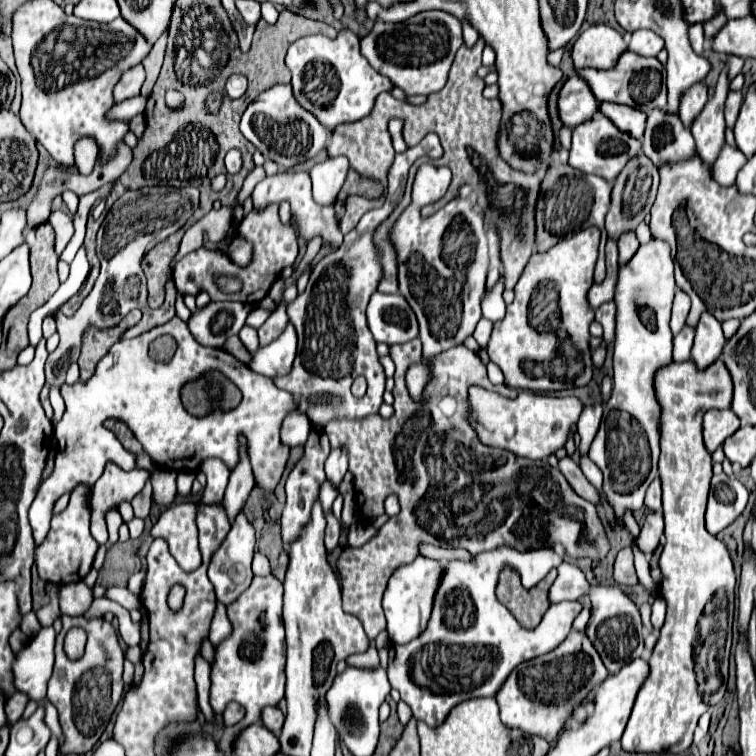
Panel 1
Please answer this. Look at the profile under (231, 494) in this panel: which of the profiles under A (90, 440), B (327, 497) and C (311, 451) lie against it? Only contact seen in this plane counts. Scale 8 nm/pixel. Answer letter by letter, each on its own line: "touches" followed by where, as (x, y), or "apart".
A: touches (251, 467)
B: apart
C: apart

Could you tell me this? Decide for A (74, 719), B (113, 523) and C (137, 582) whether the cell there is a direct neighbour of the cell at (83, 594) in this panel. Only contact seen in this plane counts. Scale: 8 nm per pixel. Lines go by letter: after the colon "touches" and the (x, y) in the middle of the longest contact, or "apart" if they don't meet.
A: touches (72, 615)
B: apart
C: apart

